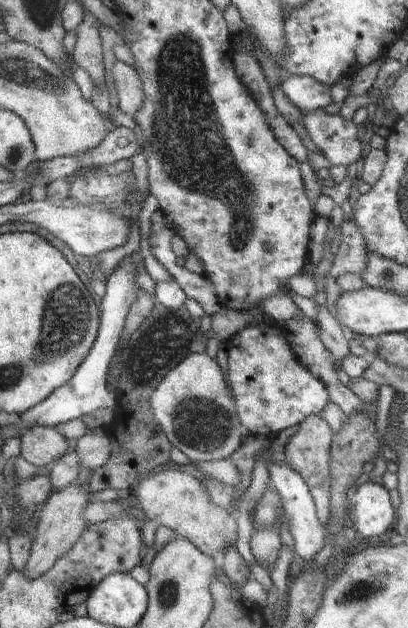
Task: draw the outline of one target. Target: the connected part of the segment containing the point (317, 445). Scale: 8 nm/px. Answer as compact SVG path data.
M313 414L306 417L298 424L298 429L292 434L285 445L285 460L303 479L312 495L316 514L324 530L327 530L329 522L329 498L330 498L330 473L329 473L329 448L334 433L332 427L322 418L321 414Z

